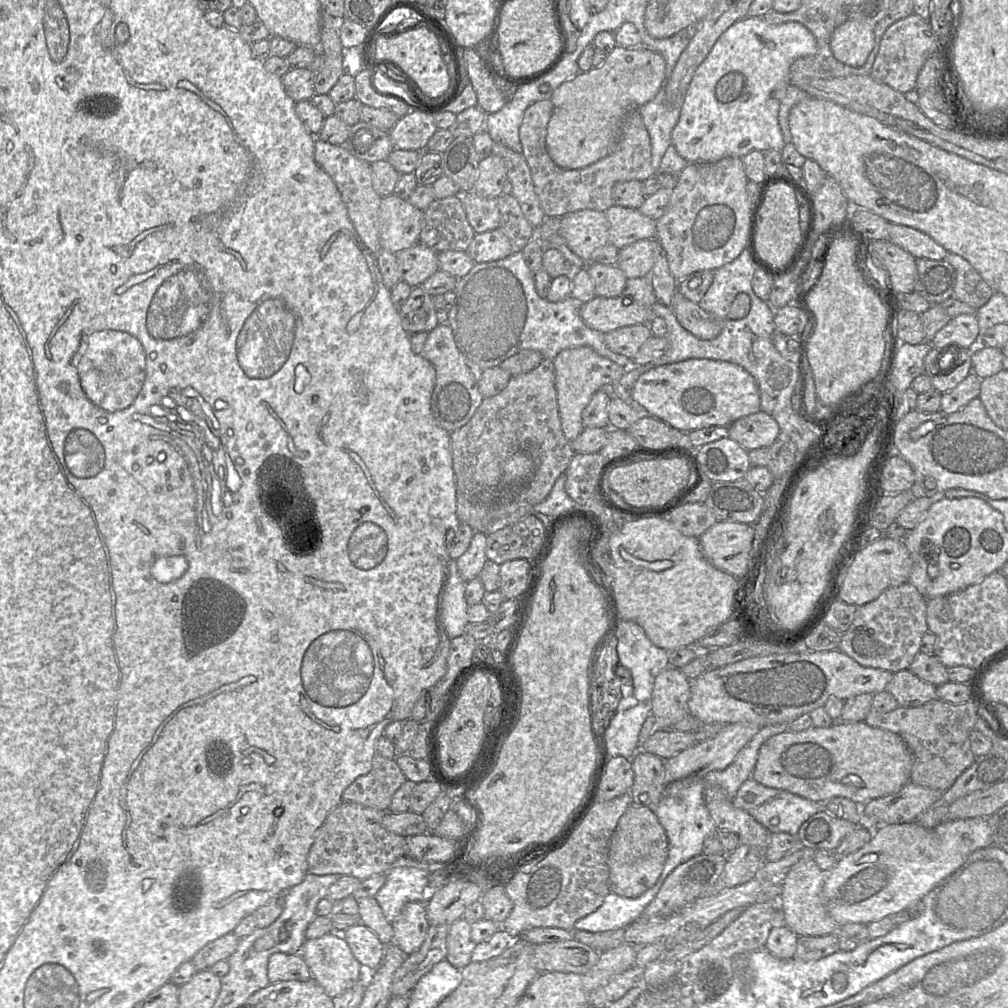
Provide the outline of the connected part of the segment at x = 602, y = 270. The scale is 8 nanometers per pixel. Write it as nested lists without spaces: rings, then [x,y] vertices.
[[[588,263],[586,268],[593,280],[597,296],[619,297],[622,295],[628,278],[617,265]]]

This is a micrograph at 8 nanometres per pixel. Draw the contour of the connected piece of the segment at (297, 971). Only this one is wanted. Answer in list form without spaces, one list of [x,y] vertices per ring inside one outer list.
[[[274,953],[268,960],[268,979],[270,983],[298,980],[308,981],[311,972],[302,955]]]

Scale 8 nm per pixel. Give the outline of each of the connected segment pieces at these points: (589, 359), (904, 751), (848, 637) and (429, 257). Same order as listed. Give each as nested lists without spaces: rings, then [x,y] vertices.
[[[588,346],[564,349],[557,354],[553,362],[561,427],[566,438],[572,442],[584,429],[582,412],[594,393],[604,384],[616,383],[627,369],[599,355]]]
[[[835,720],[834,723],[829,727],[821,728],[811,726],[809,729],[800,732],[792,732],[790,730],[786,730],[770,737],[762,744],[759,749],[757,762],[751,778],[764,786],[786,790],[813,802],[825,803],[831,798],[845,797],[854,801],[856,804],[863,804],[870,800],[881,798],[899,791],[910,781],[912,766],[913,754],[899,735],[886,729],[871,727],[865,722],[842,722],[840,720]]]
[[[909,582],[891,587],[880,596],[862,606],[857,606],[854,620],[849,629],[843,633],[838,649],[862,666],[880,668],[892,673],[909,669],[914,657],[920,652],[923,635],[928,631],[926,620],[927,599]]]
[[[421,243],[397,251],[395,256],[402,280],[412,288],[420,286],[439,270],[438,253]]]

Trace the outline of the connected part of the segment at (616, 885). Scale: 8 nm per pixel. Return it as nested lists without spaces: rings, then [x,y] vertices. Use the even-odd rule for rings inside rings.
[[[631,804],[620,817],[610,840],[608,867],[610,892],[635,898],[653,887],[668,856],[669,843],[654,809]]]

